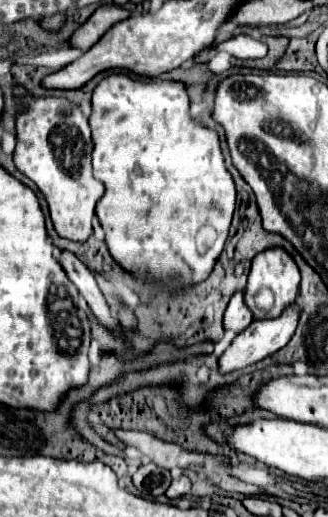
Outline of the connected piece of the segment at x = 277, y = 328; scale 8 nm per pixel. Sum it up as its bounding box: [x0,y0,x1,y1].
[219,304,299,374]

